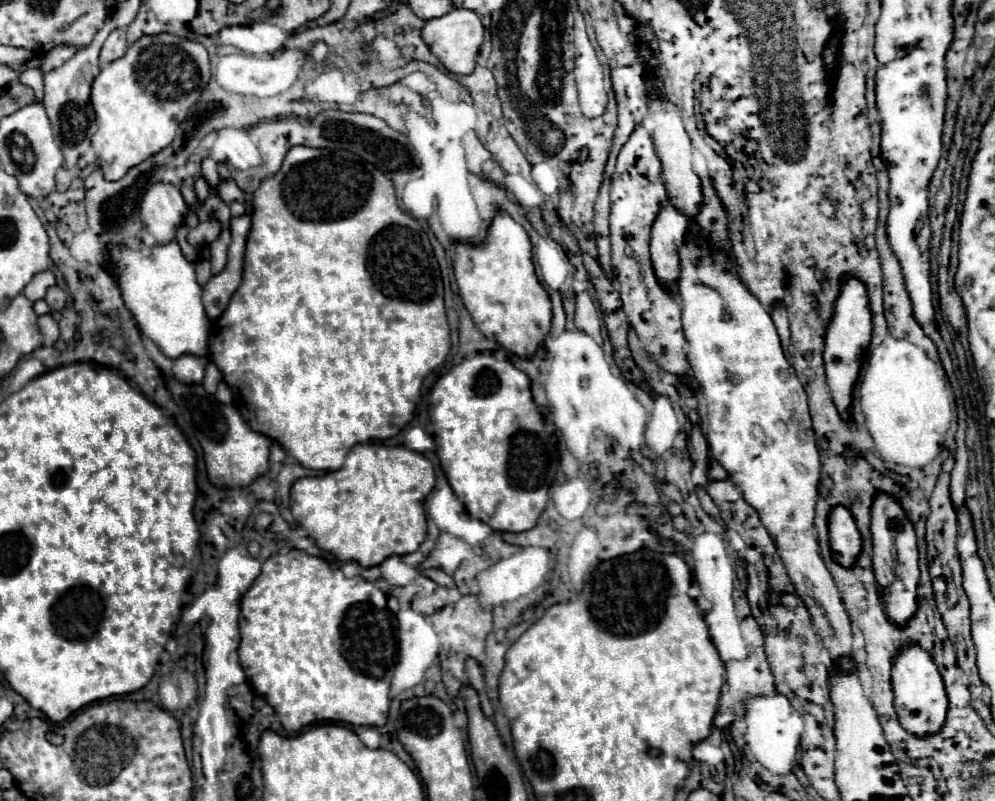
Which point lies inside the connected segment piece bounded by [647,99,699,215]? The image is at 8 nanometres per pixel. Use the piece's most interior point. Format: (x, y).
(672, 143)

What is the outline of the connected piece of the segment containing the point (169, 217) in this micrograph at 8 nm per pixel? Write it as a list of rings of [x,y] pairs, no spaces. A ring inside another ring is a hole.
[[[155,183],[143,197],[141,219],[157,243],[171,243],[177,229],[183,225],[187,209],[181,191],[175,185]]]

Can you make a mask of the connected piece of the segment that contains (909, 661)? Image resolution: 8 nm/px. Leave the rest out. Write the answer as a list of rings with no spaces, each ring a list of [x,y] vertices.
[[[909,643],[895,653],[895,657],[891,659],[891,687],[893,687],[893,705],[899,715],[899,723],[907,731],[925,737],[939,731],[939,727],[943,727],[949,703],[945,685],[937,665],[921,645]]]

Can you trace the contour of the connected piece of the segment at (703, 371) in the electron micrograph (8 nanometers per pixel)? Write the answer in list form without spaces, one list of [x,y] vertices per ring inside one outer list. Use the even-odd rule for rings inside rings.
[[[687,243],[681,251],[679,299],[683,311],[683,333],[689,343],[687,359],[693,371],[693,379],[697,381],[699,391],[707,399],[709,407],[705,433],[711,457],[727,469],[729,479],[741,489],[743,499],[759,513],[761,523],[777,545],[777,551],[787,567],[797,595],[803,599],[805,607],[813,617],[813,623],[821,635],[823,647],[827,649],[829,657],[835,659],[839,651],[851,651],[853,655],[851,621],[837,595],[837,587],[831,579],[831,573],[827,571],[821,559],[819,545],[813,537],[809,537],[809,529],[813,527],[815,517],[821,461],[811,429],[807,395],[793,367],[783,355],[777,329],[769,313],[747,291],[741,279],[729,269],[723,255],[719,255],[719,251],[707,253],[695,247],[695,243]]]

